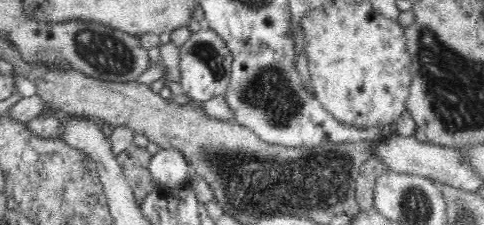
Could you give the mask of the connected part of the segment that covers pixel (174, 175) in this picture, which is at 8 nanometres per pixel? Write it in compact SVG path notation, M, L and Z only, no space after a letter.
M162 149L152 155L148 170L158 188L176 188L193 174L184 155L176 149Z

